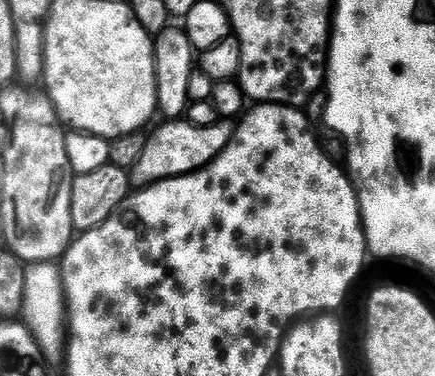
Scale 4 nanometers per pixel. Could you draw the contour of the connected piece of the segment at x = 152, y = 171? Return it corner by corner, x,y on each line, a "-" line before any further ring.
165,121
153,136
144,140
142,153
131,168
131,183
134,188
149,187
164,179
174,179
200,171
209,164
233,139
234,124
229,121
216,121
210,127
196,127
184,121

